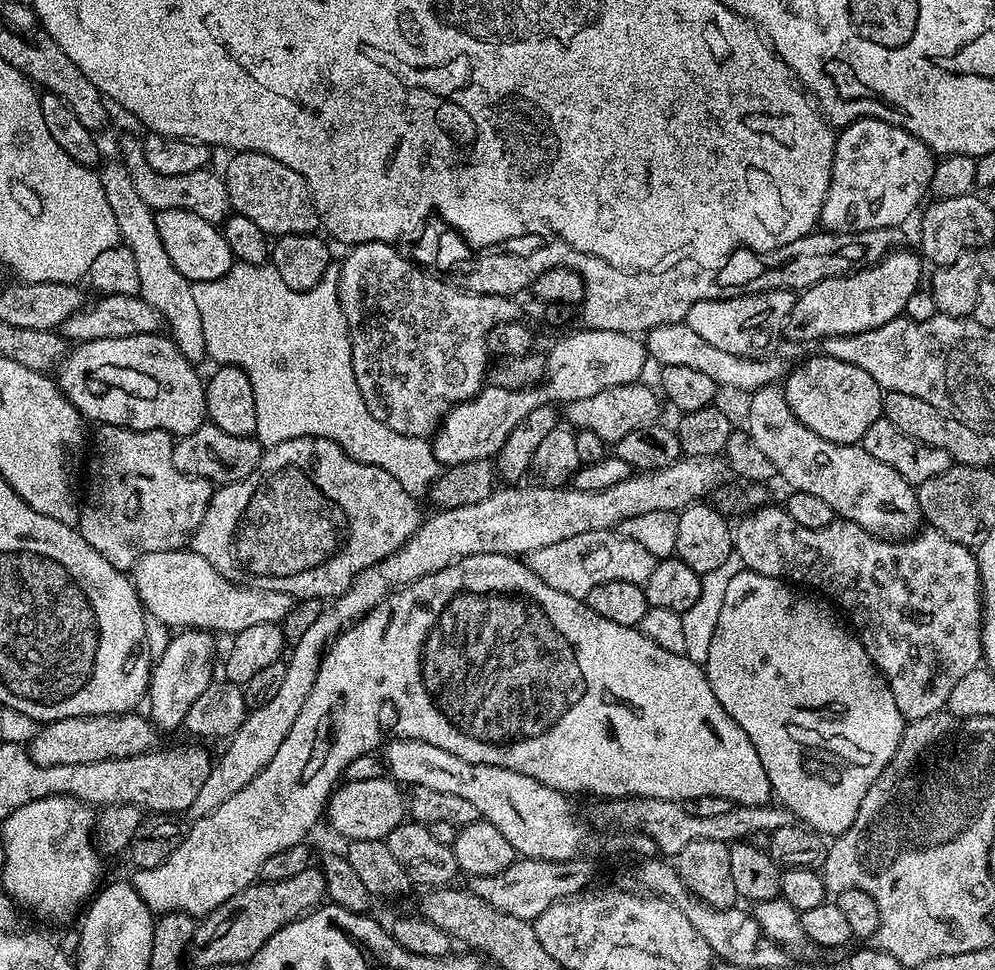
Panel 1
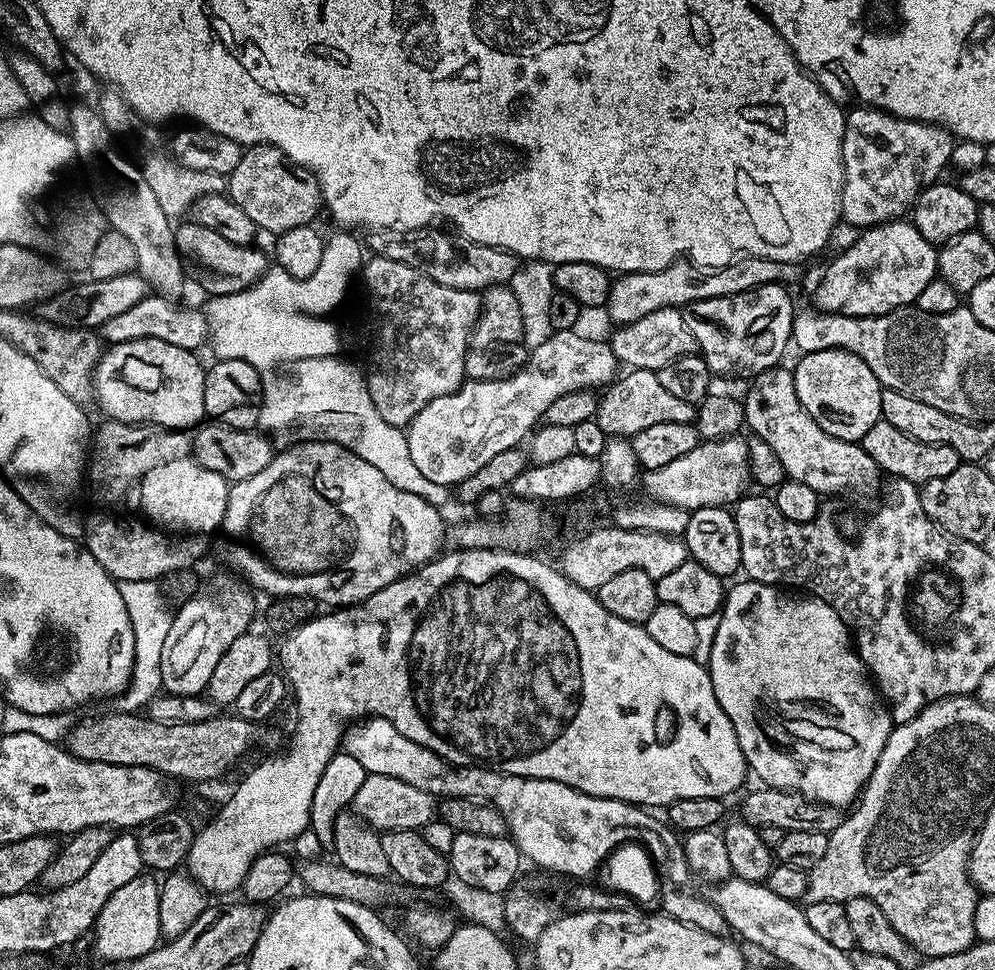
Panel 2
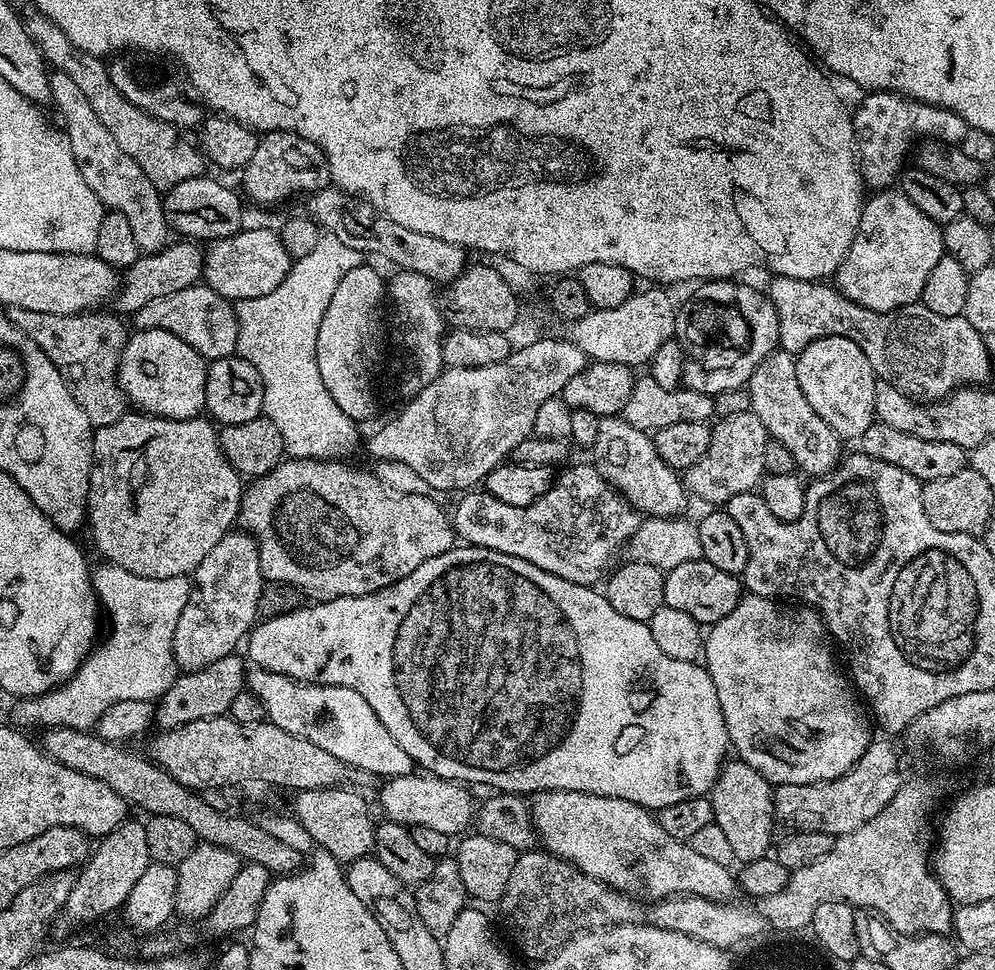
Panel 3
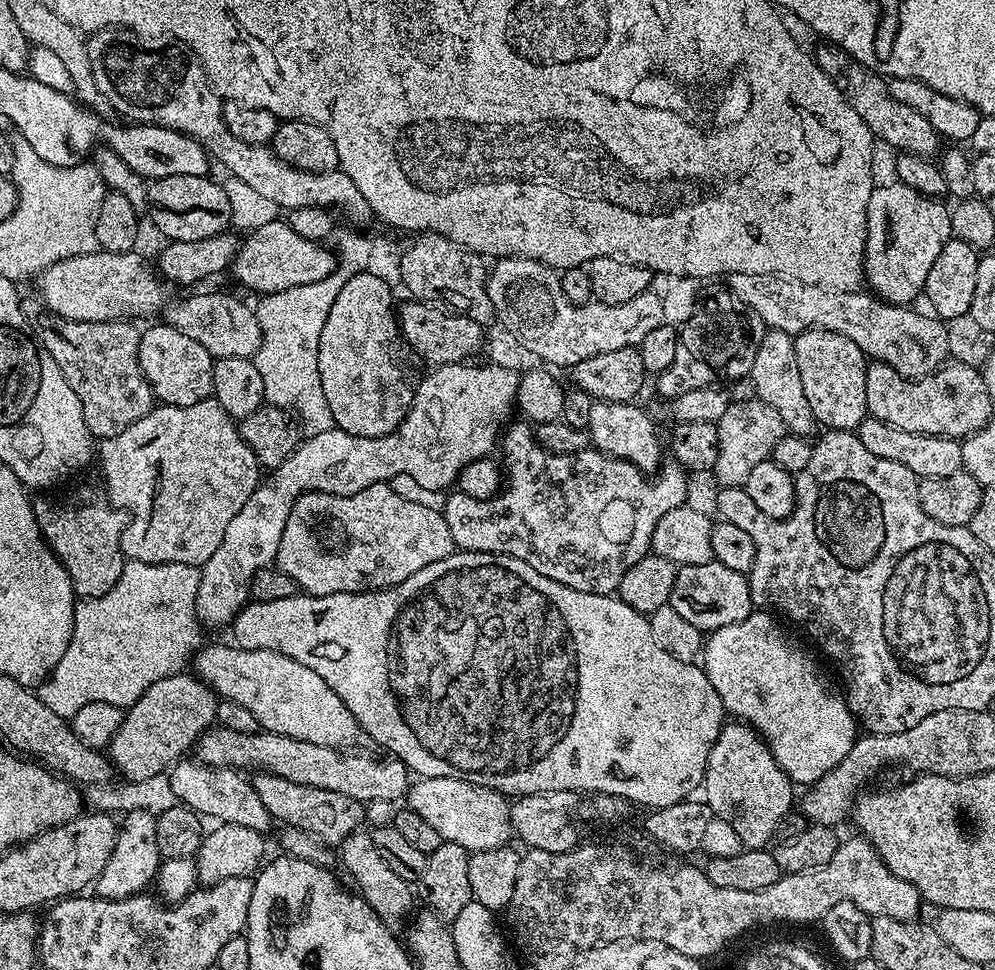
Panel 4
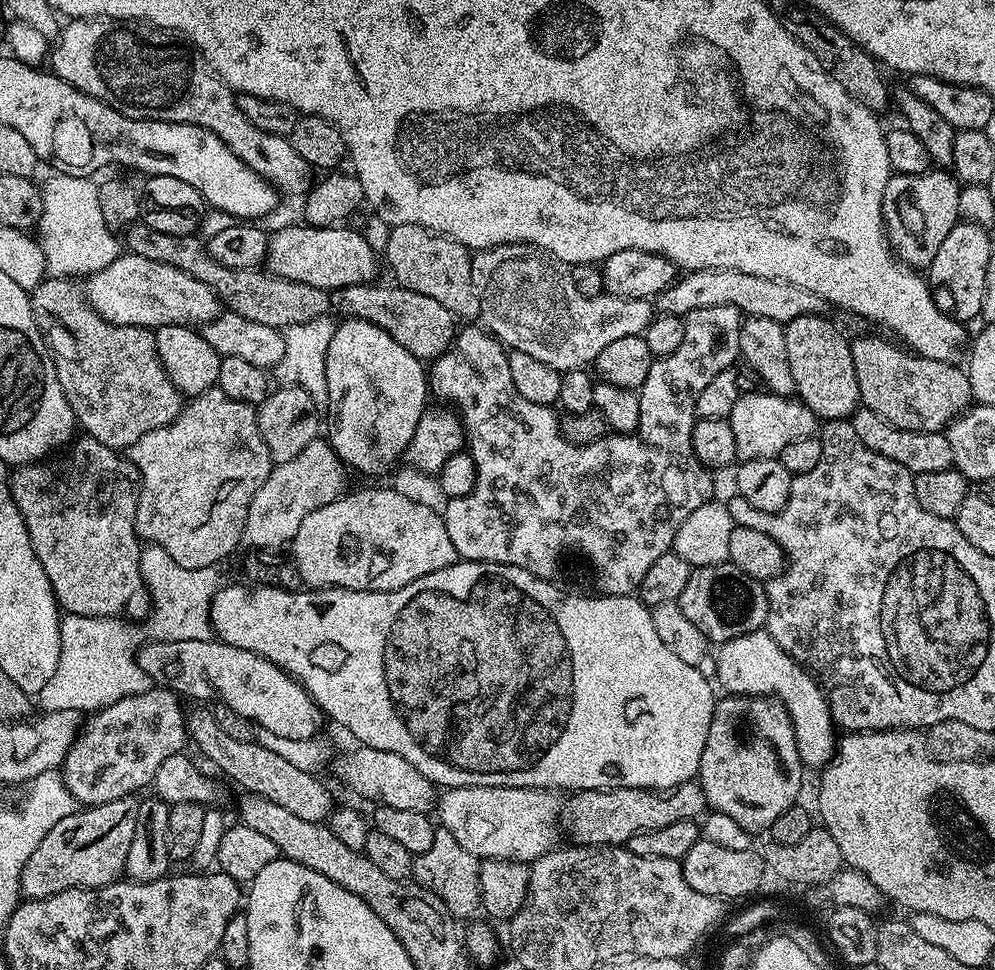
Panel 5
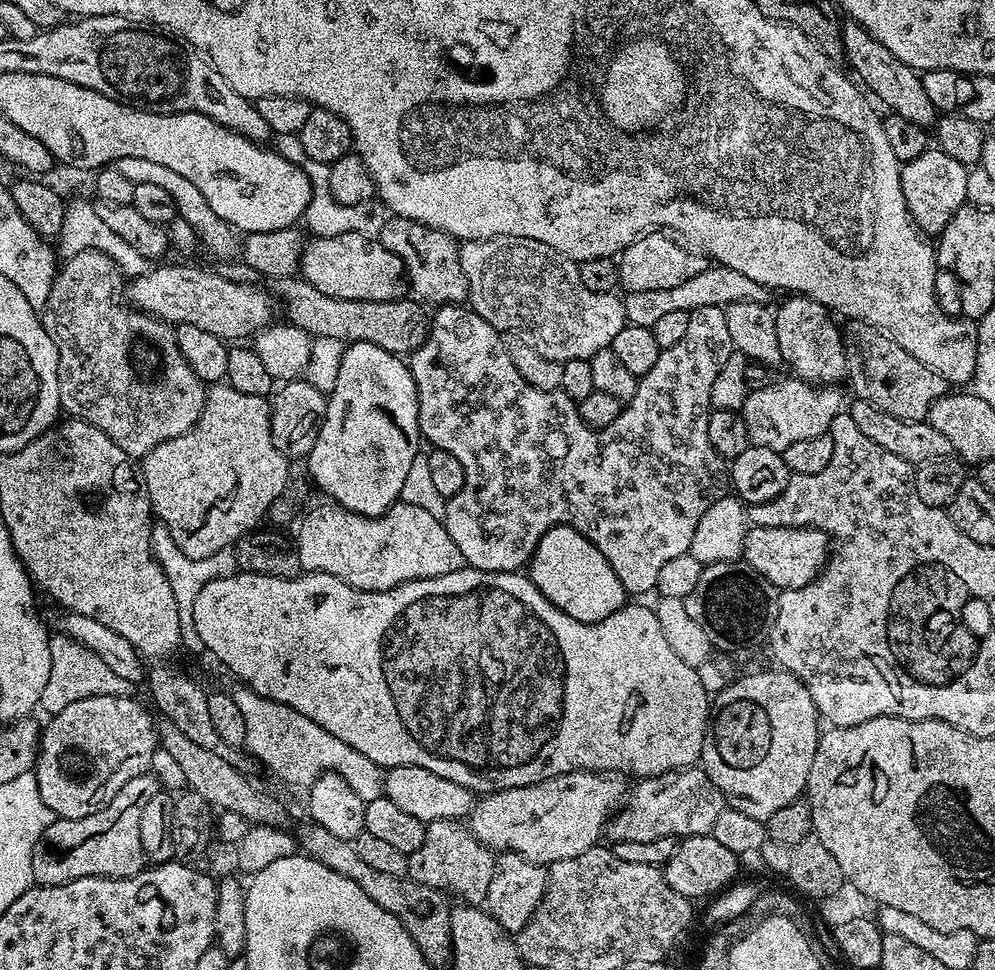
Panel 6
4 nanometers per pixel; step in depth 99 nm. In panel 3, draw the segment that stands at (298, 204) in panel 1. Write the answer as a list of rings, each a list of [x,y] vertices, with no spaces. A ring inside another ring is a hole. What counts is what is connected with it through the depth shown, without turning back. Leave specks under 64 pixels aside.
[[[266,132],[260,136],[254,158],[242,169],[243,195],[256,204],[280,204],[299,192],[311,194],[332,184],[330,166],[324,151],[296,132]]]

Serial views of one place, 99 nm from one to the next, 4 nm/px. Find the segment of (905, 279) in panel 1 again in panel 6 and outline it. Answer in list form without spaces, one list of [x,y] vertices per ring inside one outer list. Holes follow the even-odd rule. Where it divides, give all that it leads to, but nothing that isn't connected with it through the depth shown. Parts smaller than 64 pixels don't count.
[[[932,146],[918,158],[903,161],[900,169],[902,194],[908,212],[916,221],[916,227],[928,238],[939,237],[940,231],[966,204],[966,178],[968,168],[962,162],[954,162],[950,154]]]

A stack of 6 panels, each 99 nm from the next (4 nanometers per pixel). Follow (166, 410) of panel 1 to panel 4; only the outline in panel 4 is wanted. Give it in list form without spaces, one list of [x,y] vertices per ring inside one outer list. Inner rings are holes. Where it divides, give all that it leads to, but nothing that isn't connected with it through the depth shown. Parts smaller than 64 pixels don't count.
[[[157,322],[153,328],[144,328],[140,333],[138,346],[138,362],[142,366],[142,374],[152,387],[152,395],[160,404],[174,406],[194,406],[194,402],[202,402],[212,396],[212,366],[214,357],[201,346],[182,334],[174,326]]]

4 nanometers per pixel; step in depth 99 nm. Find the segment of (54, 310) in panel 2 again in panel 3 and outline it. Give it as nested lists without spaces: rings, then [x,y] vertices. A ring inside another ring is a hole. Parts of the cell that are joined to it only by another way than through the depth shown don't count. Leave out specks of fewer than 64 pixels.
[[[180,238],[164,245],[162,250],[141,254],[130,267],[123,269],[118,291],[114,296],[115,311],[120,314],[135,314],[158,298],[167,298],[170,294],[178,294],[178,290],[186,290],[197,283],[204,275],[204,248],[191,239]]]

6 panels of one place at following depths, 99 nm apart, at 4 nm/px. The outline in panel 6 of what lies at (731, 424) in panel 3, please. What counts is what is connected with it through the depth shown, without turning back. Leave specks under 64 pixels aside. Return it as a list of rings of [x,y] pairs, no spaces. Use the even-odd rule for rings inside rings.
[[[799,378],[791,379],[780,380],[777,384],[768,384],[765,388],[756,386],[747,393],[742,407],[742,415],[748,431],[749,445],[757,444],[783,454],[786,446],[790,446],[793,442],[803,442],[805,438],[818,438],[825,435],[830,422],[834,422],[834,418],[842,411],[843,404],[840,403],[843,402],[844,396],[839,392],[841,390],[839,387],[817,386],[808,384]]]

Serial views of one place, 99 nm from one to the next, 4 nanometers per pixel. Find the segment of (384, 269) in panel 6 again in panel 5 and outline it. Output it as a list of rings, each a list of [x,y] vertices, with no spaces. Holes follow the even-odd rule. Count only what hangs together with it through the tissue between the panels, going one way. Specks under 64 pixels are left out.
[[[307,222],[299,223],[289,228],[280,228],[269,235],[267,271],[287,280],[302,282],[306,286],[329,290],[375,281],[378,252],[372,249],[371,242],[362,233],[348,228],[352,226],[313,228]]]

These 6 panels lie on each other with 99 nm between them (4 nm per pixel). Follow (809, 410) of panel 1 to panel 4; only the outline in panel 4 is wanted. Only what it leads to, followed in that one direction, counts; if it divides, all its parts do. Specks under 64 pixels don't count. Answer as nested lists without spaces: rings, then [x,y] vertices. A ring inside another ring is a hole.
[[[808,328],[795,337],[798,354],[798,370],[802,374],[802,391],[806,393],[806,402],[814,414],[817,425],[831,430],[837,428],[843,432],[851,432],[864,421],[868,415],[866,406],[866,370],[869,361],[857,344],[850,342],[846,334],[838,334],[830,330]]]

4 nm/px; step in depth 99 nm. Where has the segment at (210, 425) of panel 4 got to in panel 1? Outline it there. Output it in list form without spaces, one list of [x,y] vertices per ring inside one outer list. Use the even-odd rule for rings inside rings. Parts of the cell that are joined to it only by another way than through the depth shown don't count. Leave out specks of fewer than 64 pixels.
[[[102,424],[90,436],[91,459],[86,464],[86,495],[80,505],[78,530],[110,566],[127,573],[147,552],[180,550],[191,541],[212,501],[214,485],[209,480],[184,476],[174,466],[171,432],[130,430]]]

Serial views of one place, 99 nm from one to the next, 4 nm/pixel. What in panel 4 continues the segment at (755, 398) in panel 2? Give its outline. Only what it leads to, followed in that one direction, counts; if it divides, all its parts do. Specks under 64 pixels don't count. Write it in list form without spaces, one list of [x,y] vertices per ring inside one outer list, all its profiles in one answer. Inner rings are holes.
[[[773,328],[767,329],[758,346],[758,354],[754,354],[750,374],[754,378],[756,399],[780,419],[780,423],[791,435],[808,438],[813,435],[812,431],[817,431],[816,419],[806,402],[806,393],[802,391],[796,341],[790,334]]]

